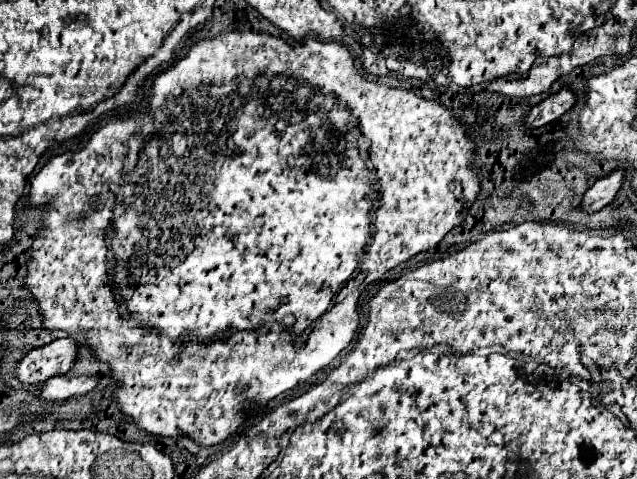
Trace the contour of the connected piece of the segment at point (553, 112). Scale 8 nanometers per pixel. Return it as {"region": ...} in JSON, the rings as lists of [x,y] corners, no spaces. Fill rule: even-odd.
{"region":[[[562,88],[558,94],[548,96],[540,104],[536,104],[524,118],[524,128],[540,128],[554,120],[558,120],[568,108],[574,104],[574,94],[568,88]]]}

